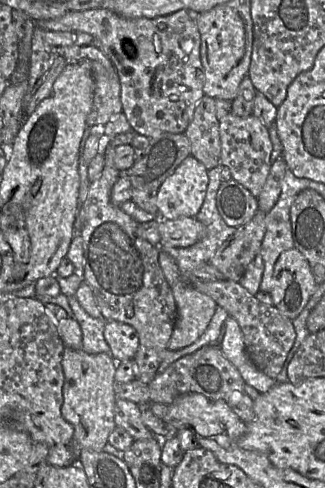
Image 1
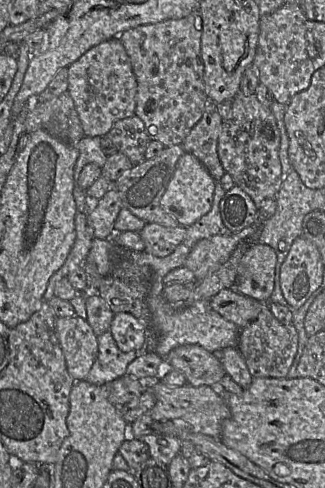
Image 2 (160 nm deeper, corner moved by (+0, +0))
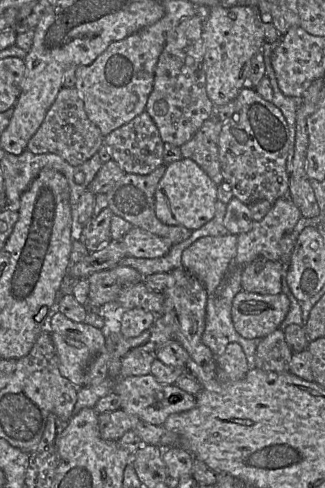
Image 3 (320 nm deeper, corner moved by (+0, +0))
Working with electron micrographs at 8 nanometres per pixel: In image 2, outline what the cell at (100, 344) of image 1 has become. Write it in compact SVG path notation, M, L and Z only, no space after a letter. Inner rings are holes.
M110 331L98 336L98 355L93 363L86 381L103 385L126 375L129 364L141 352L123 352L118 347Z

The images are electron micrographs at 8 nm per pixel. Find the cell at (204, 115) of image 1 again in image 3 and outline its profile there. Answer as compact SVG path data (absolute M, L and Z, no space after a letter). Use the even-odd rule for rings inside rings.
M214 114L203 123L188 142L180 146L182 157L195 161L216 185L223 181L218 154L218 139L221 126L222 122Z

